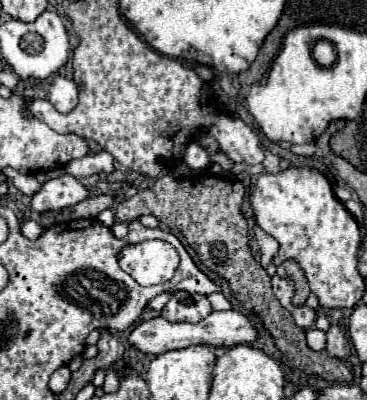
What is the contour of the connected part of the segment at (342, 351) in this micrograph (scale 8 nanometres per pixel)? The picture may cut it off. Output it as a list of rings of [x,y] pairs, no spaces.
[[[331,325],[327,331],[327,353],[337,359],[347,359],[351,355],[351,345],[337,325]]]

